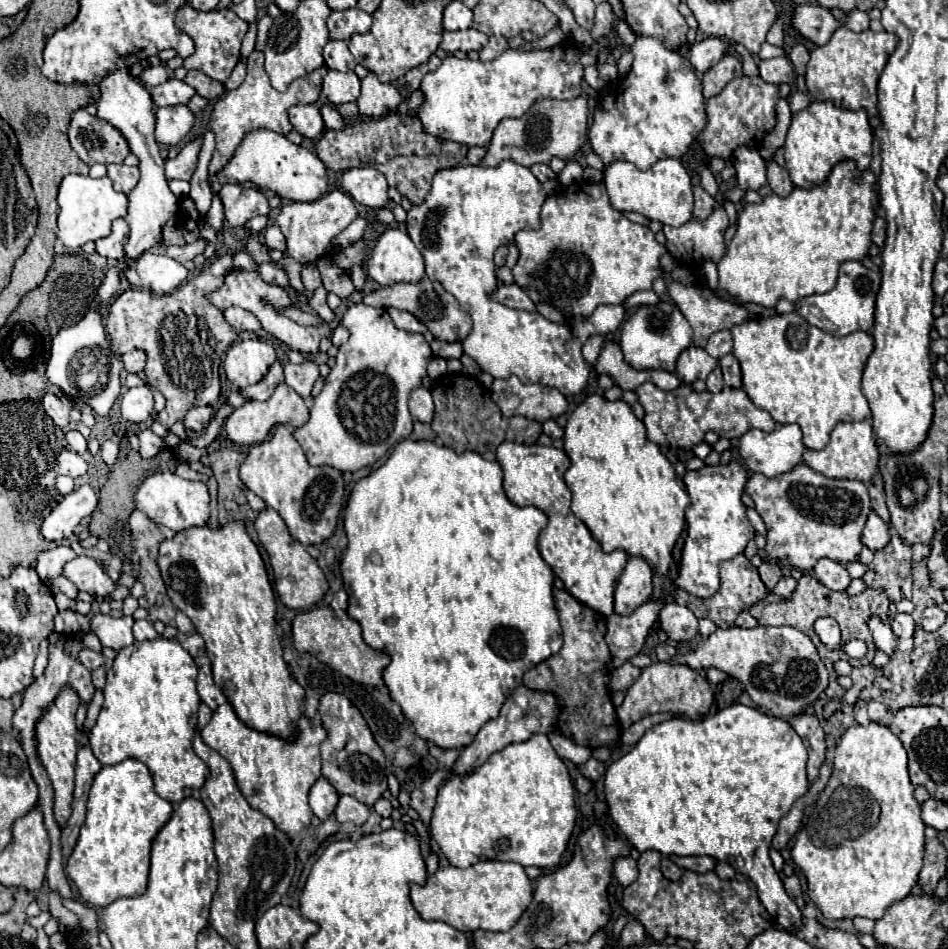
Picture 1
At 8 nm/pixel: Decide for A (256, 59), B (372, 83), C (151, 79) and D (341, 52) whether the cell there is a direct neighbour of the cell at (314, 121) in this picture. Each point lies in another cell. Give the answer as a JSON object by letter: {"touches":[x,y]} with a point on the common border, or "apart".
{"A":{"touches":[295,105]},"B":"apart","C":"apart","D":"apart"}

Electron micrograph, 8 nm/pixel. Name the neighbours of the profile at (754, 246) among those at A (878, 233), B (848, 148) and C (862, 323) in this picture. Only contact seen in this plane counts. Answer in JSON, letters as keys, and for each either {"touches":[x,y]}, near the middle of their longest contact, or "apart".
{"A":{"touches":[872,228]},"B":{"touches":[830,172]},"C":{"touches":[835,283]}}

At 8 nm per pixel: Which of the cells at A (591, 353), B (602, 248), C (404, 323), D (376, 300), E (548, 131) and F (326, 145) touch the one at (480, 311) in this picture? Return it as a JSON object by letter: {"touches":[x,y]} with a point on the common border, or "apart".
{"A":{"touches":[584,343]},"B":{"touches":[532,229]},"C":"apart","D":{"touches":[456,301]},"E":{"touches":[503,161]},"F":{"touches":[433,177]}}

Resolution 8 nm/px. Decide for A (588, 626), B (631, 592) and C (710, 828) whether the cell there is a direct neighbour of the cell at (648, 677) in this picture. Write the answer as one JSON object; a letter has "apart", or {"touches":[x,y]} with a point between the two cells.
{"A":{"touches":[617,719]},"B":"apart","C":{"touches":[693,718]}}

